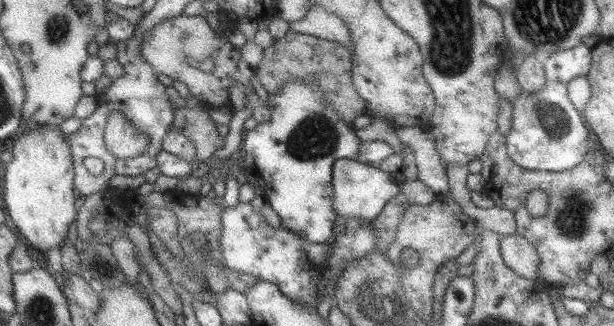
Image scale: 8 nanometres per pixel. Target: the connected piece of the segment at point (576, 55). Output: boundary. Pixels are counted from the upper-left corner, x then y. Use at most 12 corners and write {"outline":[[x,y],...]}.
{"outline":[[582,42],[542,58],[545,85],[518,95],[506,152],[527,171],[581,164],[591,146],[566,83],[585,76]]}

